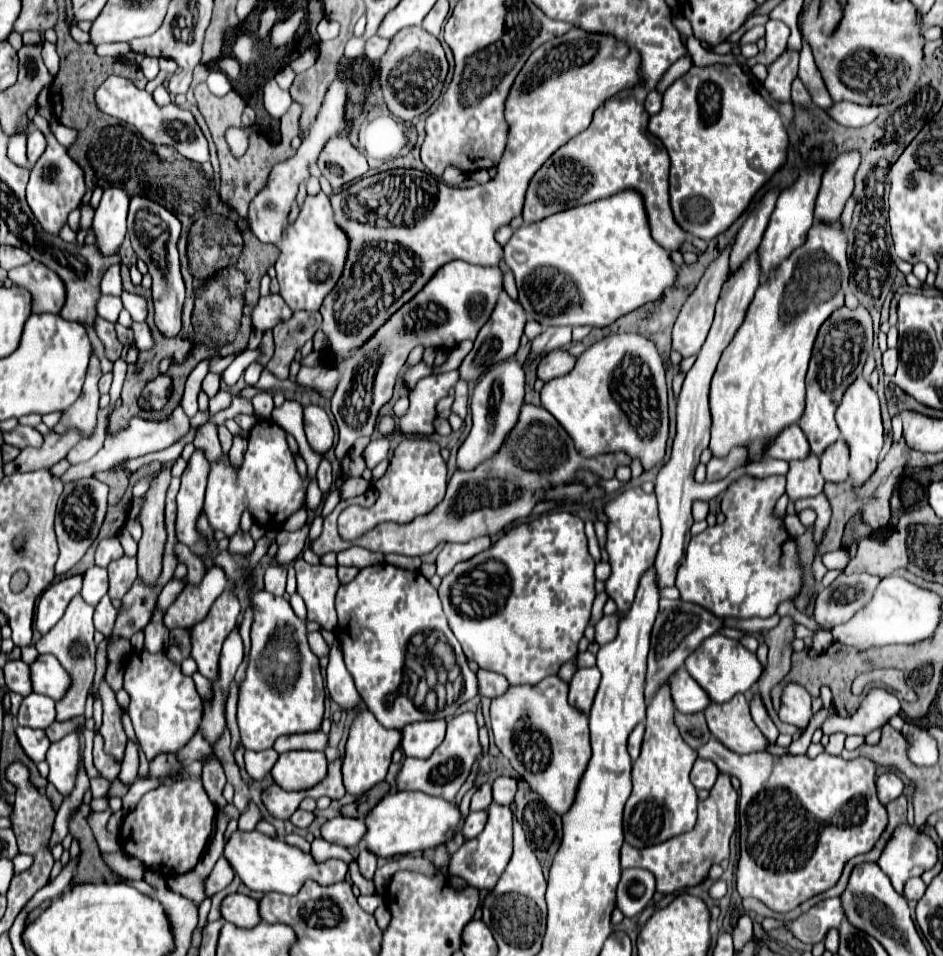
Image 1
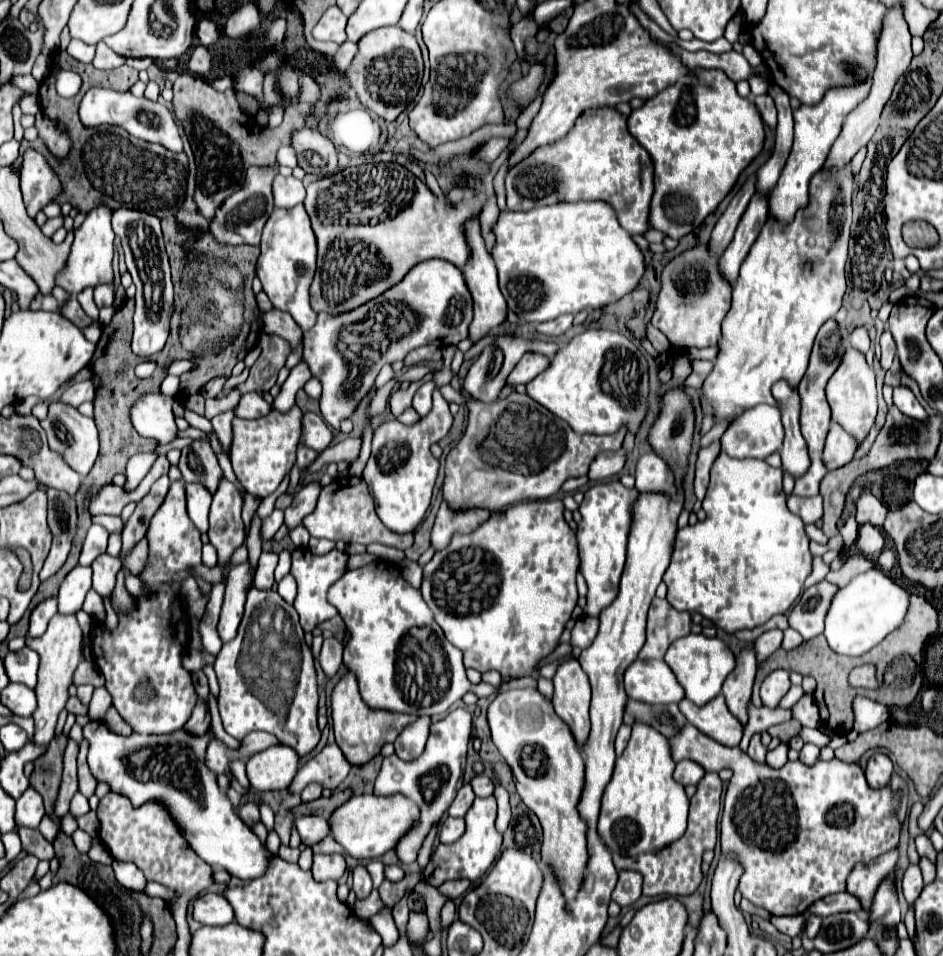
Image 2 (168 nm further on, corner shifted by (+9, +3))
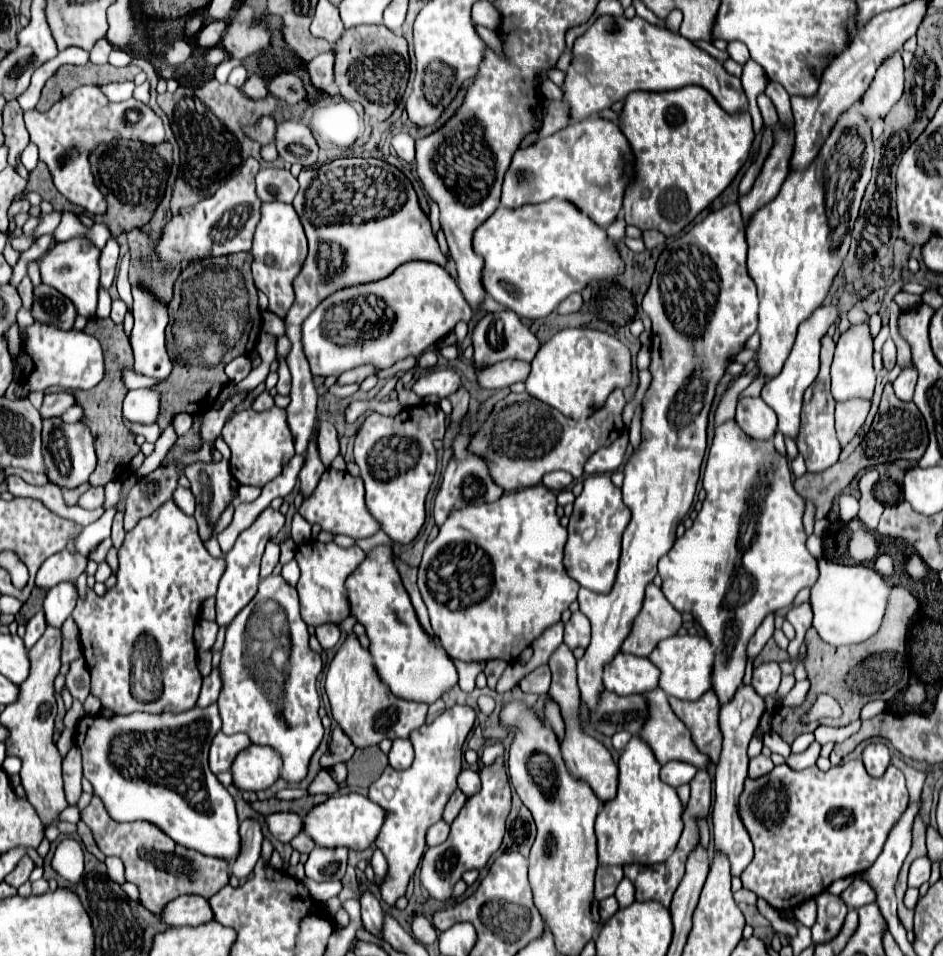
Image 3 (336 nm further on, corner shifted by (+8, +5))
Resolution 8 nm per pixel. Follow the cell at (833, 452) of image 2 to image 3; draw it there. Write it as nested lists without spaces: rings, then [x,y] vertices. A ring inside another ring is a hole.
[[[847,399],[835,403],[835,429],[843,447],[857,435],[857,431],[865,423],[869,407],[869,399]]]

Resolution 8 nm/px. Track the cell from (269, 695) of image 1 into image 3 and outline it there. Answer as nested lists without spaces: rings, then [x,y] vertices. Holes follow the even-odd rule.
[[[269,575],[261,579],[255,599],[229,623],[221,657],[223,689],[217,703],[223,731],[229,735],[245,733],[251,743],[273,747],[283,761],[281,779],[287,783],[299,783],[307,777],[309,761],[323,739],[315,687],[323,663],[321,655],[309,647],[307,627],[301,619],[297,589],[281,575]],[[263,625],[267,627],[263,629]],[[271,627],[277,627],[277,635],[273,635]]]

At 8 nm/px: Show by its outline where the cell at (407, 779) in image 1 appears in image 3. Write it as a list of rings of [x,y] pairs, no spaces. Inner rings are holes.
[[[453,705],[445,709],[433,723],[415,729],[409,741],[415,751],[413,765],[405,771],[395,771],[385,767],[381,777],[371,783],[371,801],[385,811],[385,821],[375,839],[387,859],[389,871],[381,883],[381,901],[391,907],[399,897],[407,893],[407,885],[425,853],[425,833],[427,829],[441,821],[443,807],[447,805],[451,793],[457,789],[457,773],[463,761],[463,743],[467,733],[475,723],[475,711],[467,705]]]

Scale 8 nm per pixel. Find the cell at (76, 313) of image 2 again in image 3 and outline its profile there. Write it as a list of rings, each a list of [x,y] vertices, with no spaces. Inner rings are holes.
[[[41,283],[33,289],[31,315],[35,321],[41,321],[45,325],[53,325],[57,329],[67,331],[67,329],[73,329],[77,311],[65,295],[61,295],[57,289]]]

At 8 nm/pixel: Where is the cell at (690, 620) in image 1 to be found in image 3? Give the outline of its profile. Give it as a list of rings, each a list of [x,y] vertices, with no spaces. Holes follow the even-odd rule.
[[[653,583],[645,589],[645,599],[639,615],[633,621],[629,637],[623,641],[621,651],[637,657],[649,657],[655,645],[675,635],[681,627],[681,613],[669,605],[663,591]]]

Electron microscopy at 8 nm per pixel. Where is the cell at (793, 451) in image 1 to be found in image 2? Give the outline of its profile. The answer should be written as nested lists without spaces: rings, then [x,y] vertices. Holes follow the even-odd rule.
[[[756,405],[748,409],[720,439],[720,453],[730,457],[766,459],[780,451],[784,441],[784,425],[780,411],[772,405]]]

